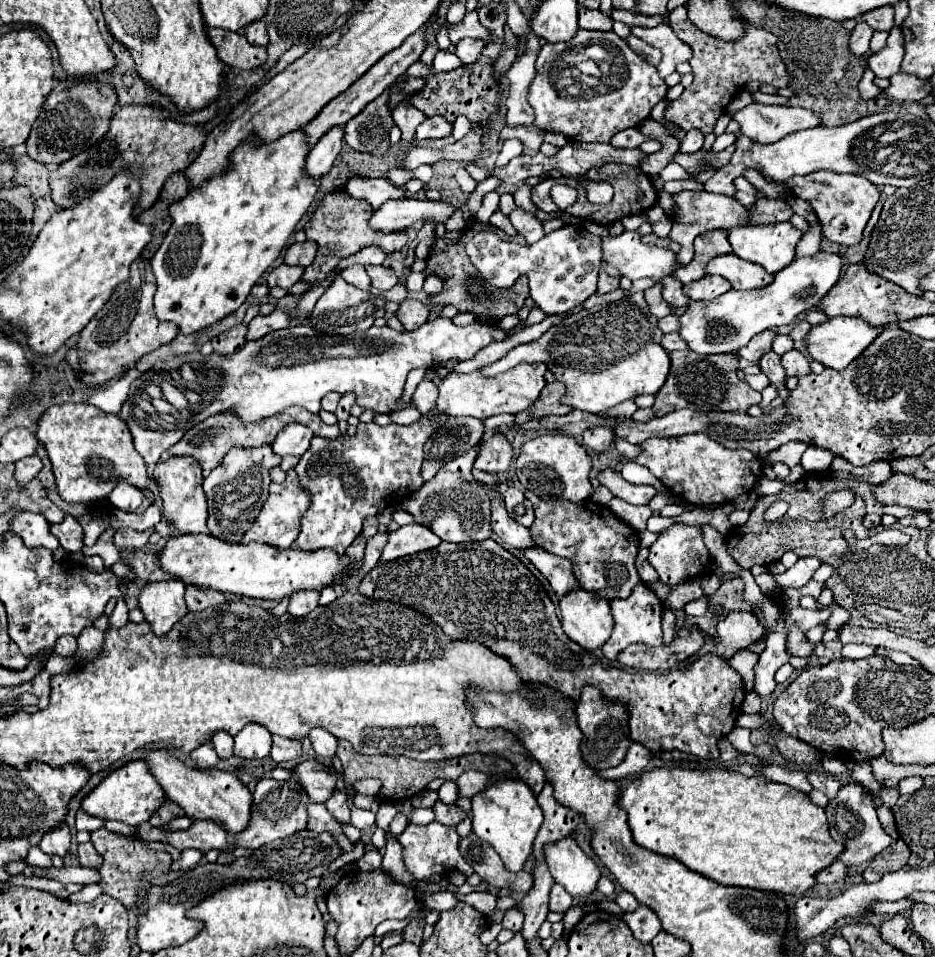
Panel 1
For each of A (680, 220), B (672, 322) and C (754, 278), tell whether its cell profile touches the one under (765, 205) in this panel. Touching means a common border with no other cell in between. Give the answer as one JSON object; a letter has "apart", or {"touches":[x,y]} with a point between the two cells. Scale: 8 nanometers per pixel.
{"A":{"touches":[747,215]},"B":"apart","C":"apart"}

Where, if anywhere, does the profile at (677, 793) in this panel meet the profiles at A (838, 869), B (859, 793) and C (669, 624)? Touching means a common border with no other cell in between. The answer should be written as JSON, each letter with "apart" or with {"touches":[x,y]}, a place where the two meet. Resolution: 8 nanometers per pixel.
{"A":{"touches":[823,870]},"B":{"touches":[831,835]},"C":"apart"}

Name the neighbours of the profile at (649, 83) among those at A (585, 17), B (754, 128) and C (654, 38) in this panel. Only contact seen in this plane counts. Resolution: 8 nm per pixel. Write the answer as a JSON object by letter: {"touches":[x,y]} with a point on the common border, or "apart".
{"A":{"touches":[595,30]},"B":"apart","C":{"touches":[659,73]}}

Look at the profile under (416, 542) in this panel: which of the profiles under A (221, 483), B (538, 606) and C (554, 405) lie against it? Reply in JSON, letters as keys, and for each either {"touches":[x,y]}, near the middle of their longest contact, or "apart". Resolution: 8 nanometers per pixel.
{"A":"apart","B":{"touches":[409,554]},"C":"apart"}

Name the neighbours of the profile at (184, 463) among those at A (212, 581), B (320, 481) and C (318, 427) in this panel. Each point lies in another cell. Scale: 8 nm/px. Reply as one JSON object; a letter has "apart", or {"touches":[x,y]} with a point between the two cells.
{"A":{"touches":[195,533]},"B":"apart","C":{"touches":[188,457]}}

